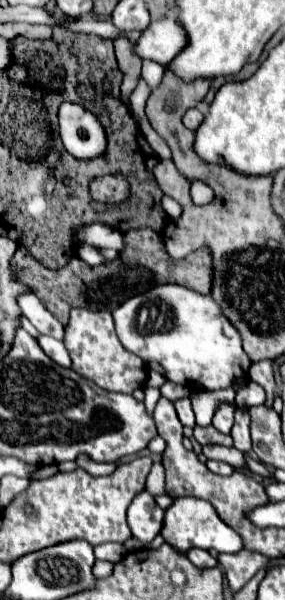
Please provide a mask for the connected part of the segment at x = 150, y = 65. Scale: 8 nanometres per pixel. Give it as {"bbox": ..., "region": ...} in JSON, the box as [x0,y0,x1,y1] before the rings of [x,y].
{"bbox":[141,61,164,91],"region":[[[142,61],[141,76],[153,91],[157,88],[162,80],[164,67],[152,61]]]}

